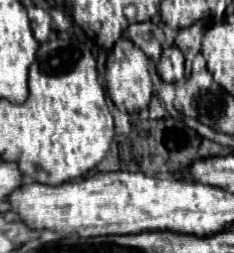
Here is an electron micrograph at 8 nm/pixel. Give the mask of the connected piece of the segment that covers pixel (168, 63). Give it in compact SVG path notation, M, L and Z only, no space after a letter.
M176 46L164 49L157 72L164 82L175 82L184 77L185 57Z

